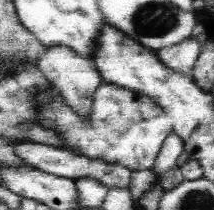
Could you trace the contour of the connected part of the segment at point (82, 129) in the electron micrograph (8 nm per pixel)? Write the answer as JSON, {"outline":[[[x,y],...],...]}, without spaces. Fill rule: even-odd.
{"outline":[[[99,84],[95,90],[95,103],[90,120],[85,122],[69,109],[53,89],[53,99],[37,97],[40,106],[40,125],[45,130],[60,131],[67,147],[77,155],[86,155],[91,159],[102,159],[107,163],[117,163],[131,171],[151,169],[163,141],[172,132],[171,118],[163,108],[156,105],[145,95],[136,95],[131,90],[117,87],[115,84]]]}

